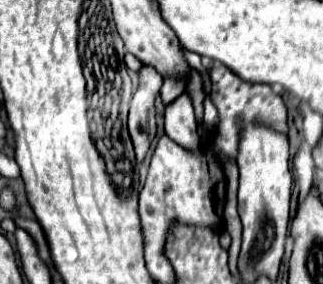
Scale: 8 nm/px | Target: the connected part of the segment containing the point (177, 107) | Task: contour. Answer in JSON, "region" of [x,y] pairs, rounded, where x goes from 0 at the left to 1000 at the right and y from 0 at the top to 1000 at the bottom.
{"region":[[[579,327],[554,335],[511,384],[511,468],[579,532],[622,532],[616,447],[598,398],[598,363]]]}

